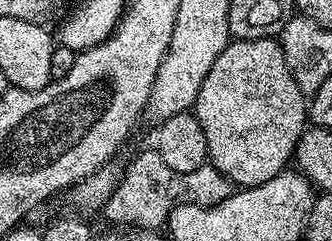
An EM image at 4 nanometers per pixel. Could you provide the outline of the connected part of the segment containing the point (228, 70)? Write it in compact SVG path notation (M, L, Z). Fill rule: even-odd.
M277 37L240 38L231 40L224 52L216 56L216 64L212 64L212 72L208 72L200 88L192 113L204 128L209 165L216 167L235 187L245 188L264 184L291 165L294 149L308 126L308 98L296 84Z

